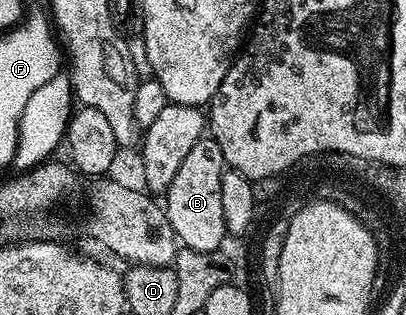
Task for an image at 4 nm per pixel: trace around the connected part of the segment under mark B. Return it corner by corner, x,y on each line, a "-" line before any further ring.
203,137
184,156
172,185
164,192
166,216
183,247
192,250
217,251
228,239
224,209
220,202
220,177
224,170
220,145
212,137

